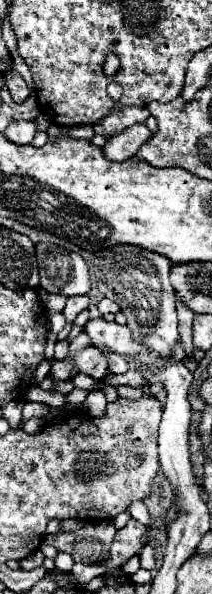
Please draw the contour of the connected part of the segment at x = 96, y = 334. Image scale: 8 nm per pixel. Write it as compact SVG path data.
M97 317L85 325L85 333L91 337L91 343L103 351L109 349L119 355L141 355L143 363L151 363L155 359L155 355L151 355L141 343L129 337L127 327L121 327L115 321L107 323Z

